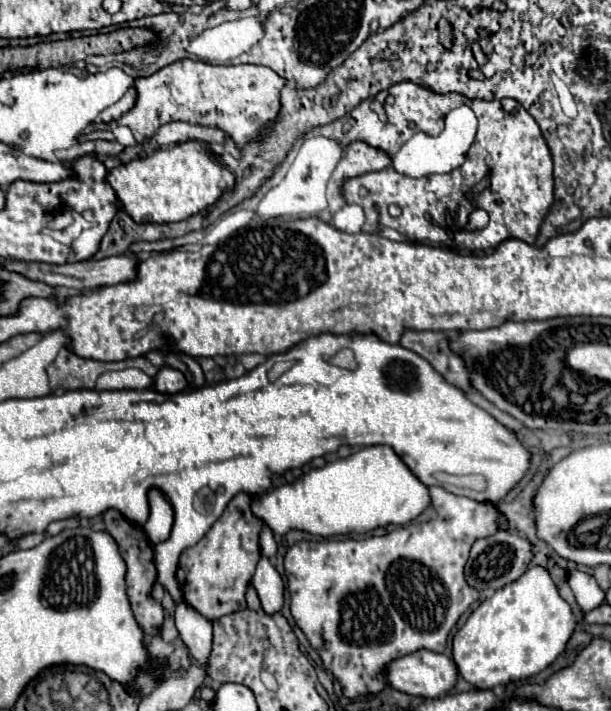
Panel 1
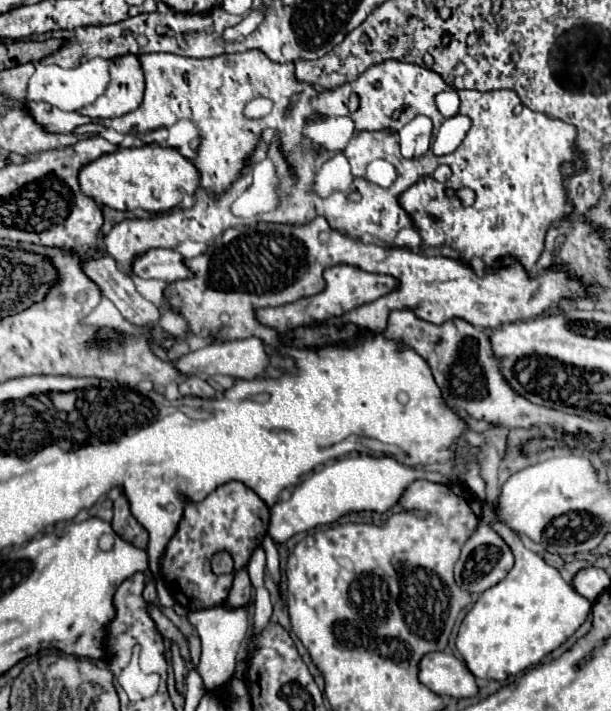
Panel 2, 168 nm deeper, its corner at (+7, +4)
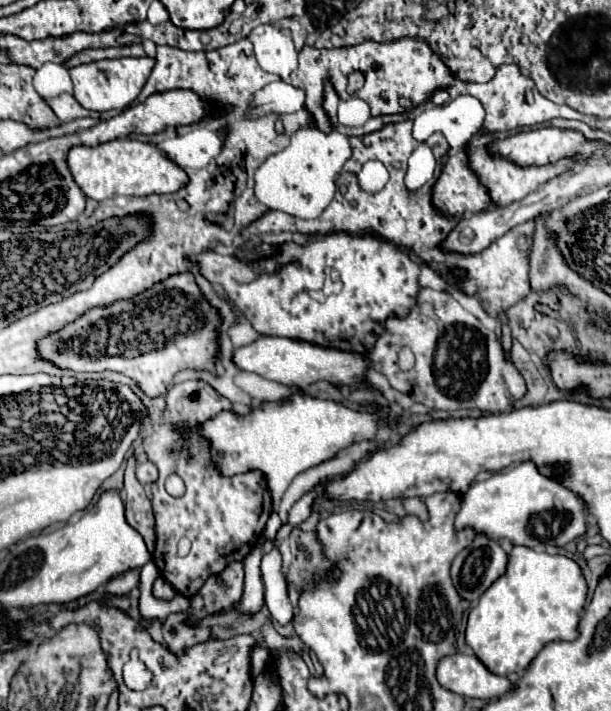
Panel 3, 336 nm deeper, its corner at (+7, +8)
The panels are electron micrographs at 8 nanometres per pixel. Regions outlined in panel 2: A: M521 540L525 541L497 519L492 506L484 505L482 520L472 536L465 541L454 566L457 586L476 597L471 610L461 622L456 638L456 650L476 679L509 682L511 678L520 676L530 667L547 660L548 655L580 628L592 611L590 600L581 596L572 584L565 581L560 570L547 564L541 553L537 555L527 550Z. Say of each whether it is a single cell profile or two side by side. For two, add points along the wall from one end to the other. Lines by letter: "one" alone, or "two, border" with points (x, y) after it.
A: two, border (482, 520), (498, 534), (509, 548), (513, 557), (513, 564), (498, 582), (475, 596)

